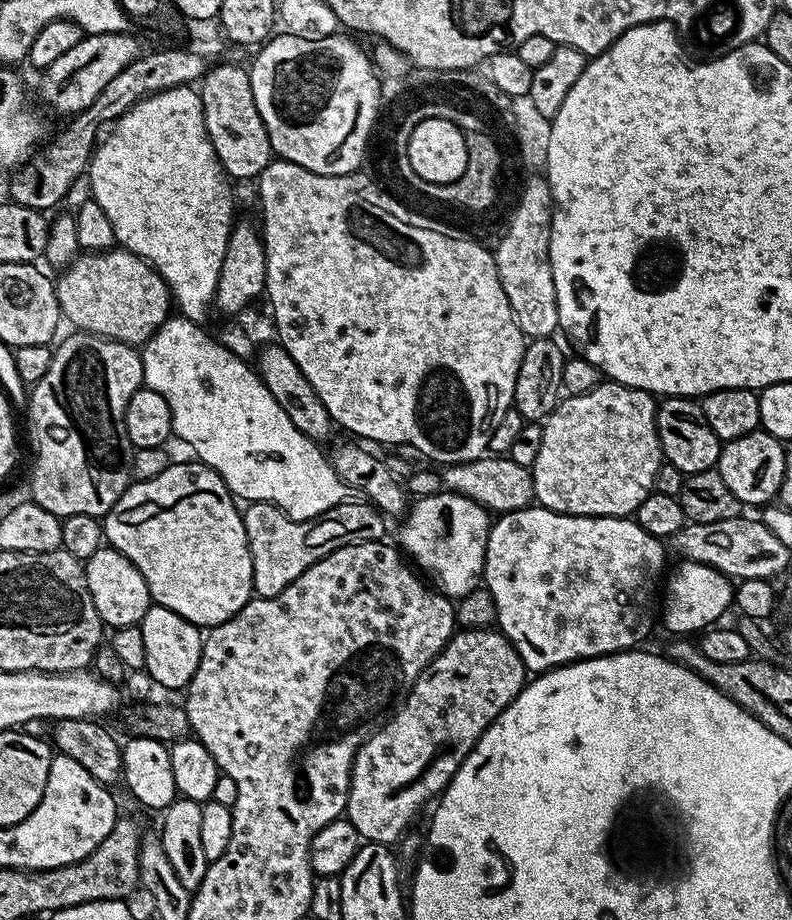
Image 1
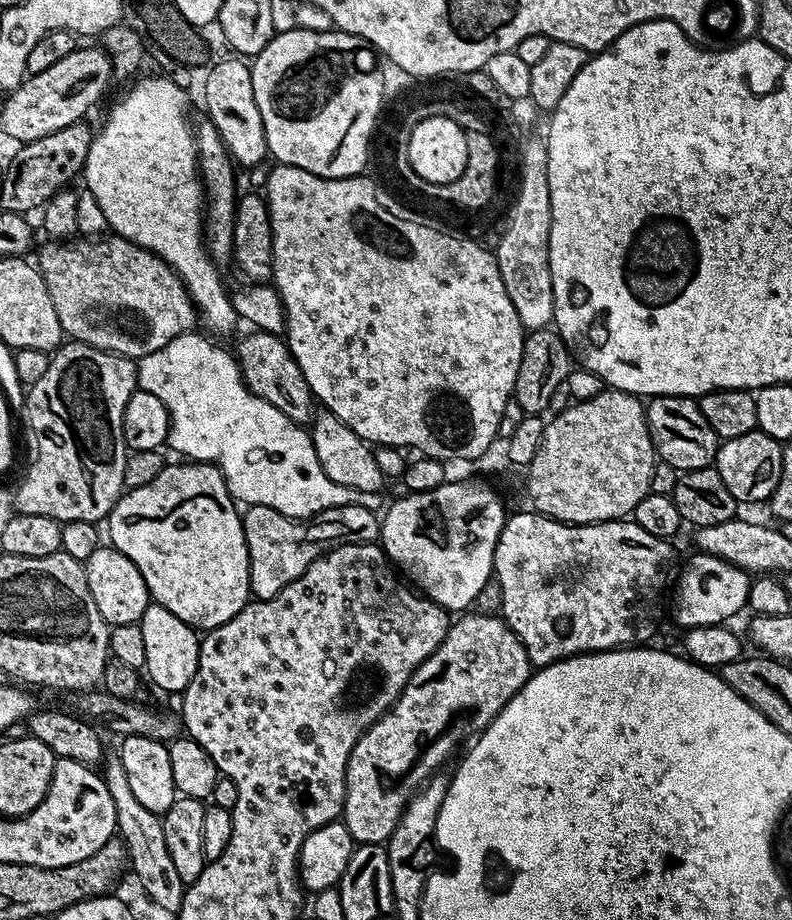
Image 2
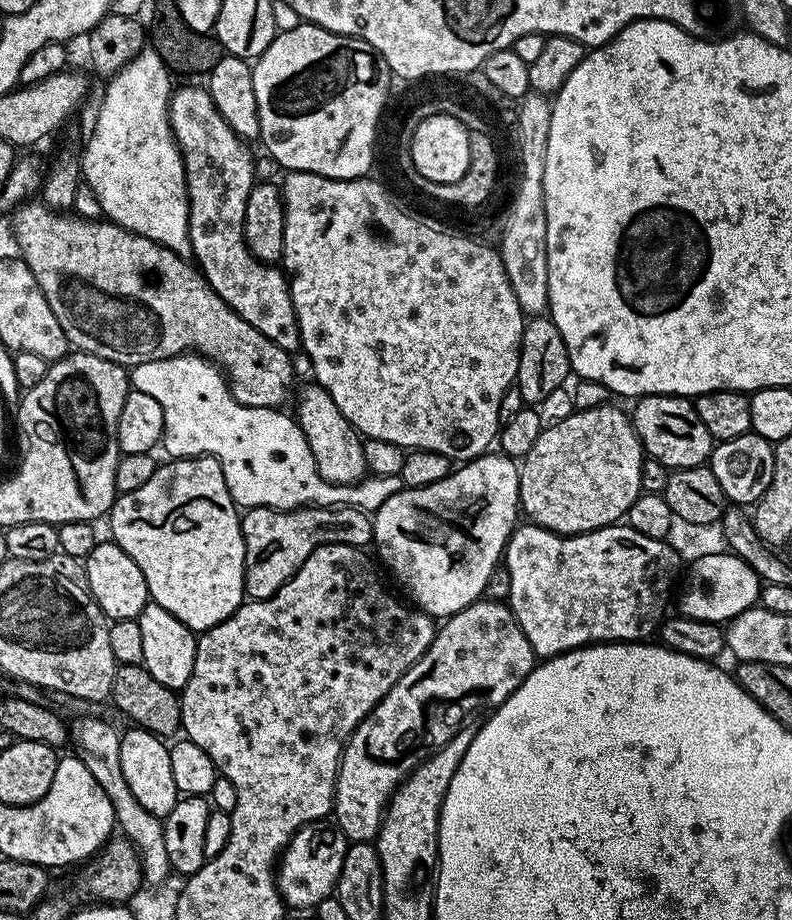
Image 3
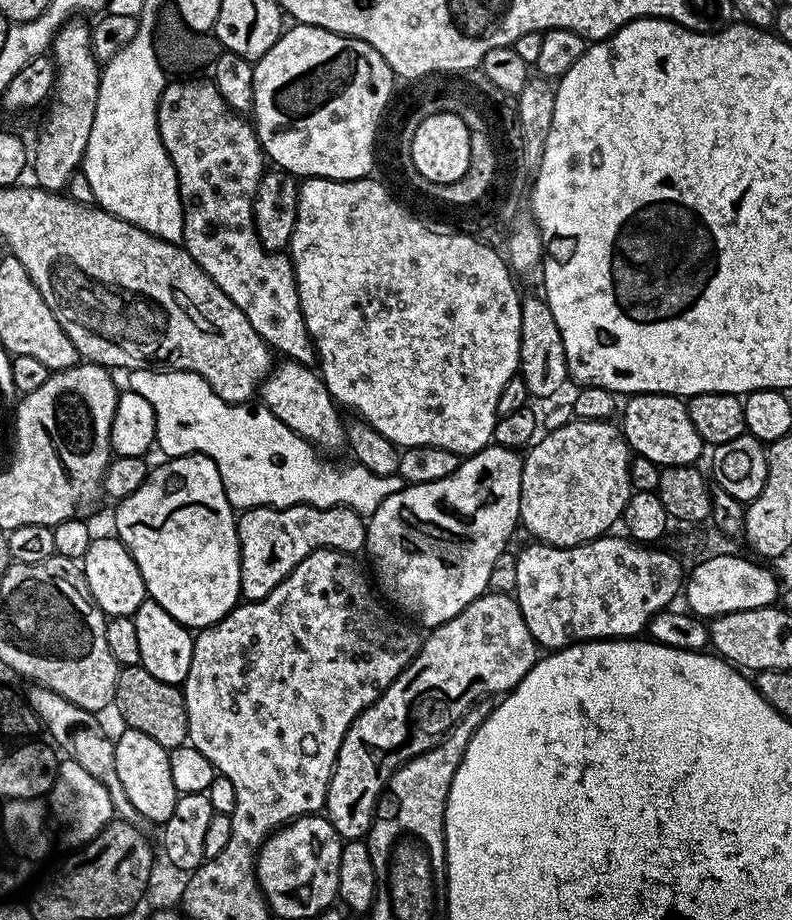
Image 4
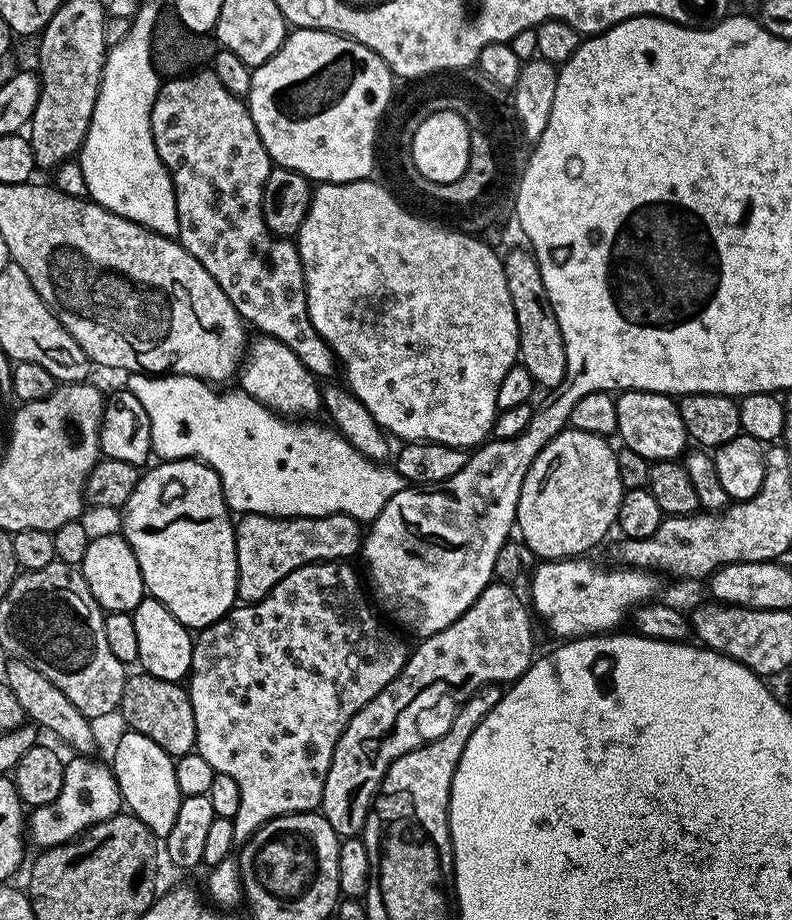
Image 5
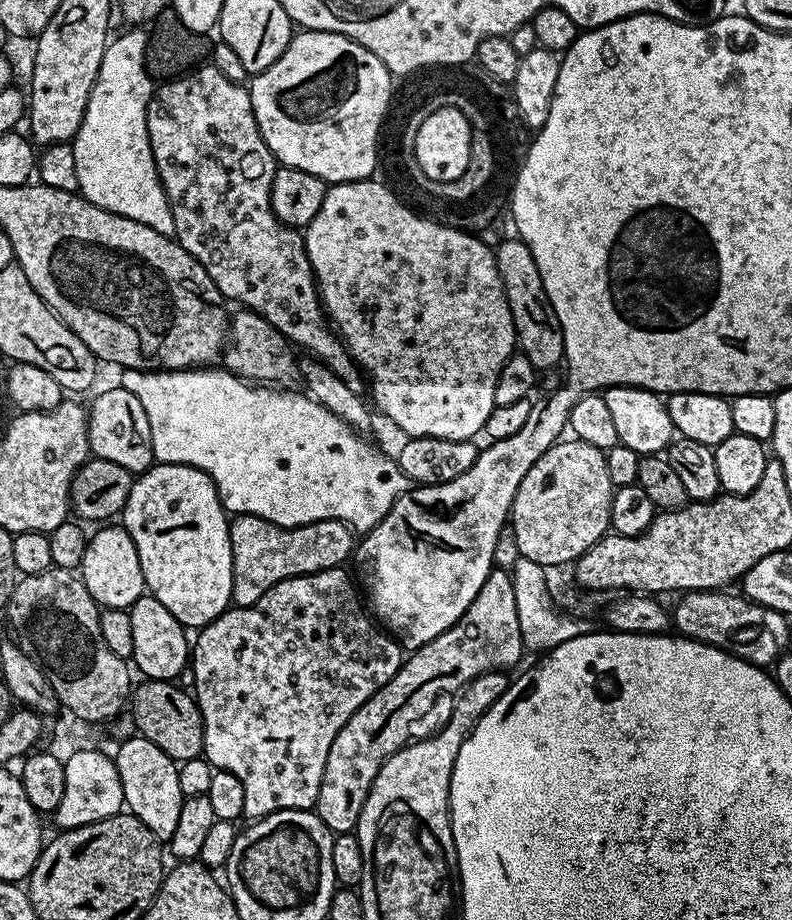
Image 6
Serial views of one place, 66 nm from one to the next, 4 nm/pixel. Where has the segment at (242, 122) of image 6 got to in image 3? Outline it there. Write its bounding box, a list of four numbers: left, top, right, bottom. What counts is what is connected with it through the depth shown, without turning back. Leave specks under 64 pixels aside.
[168,87,300,354]

